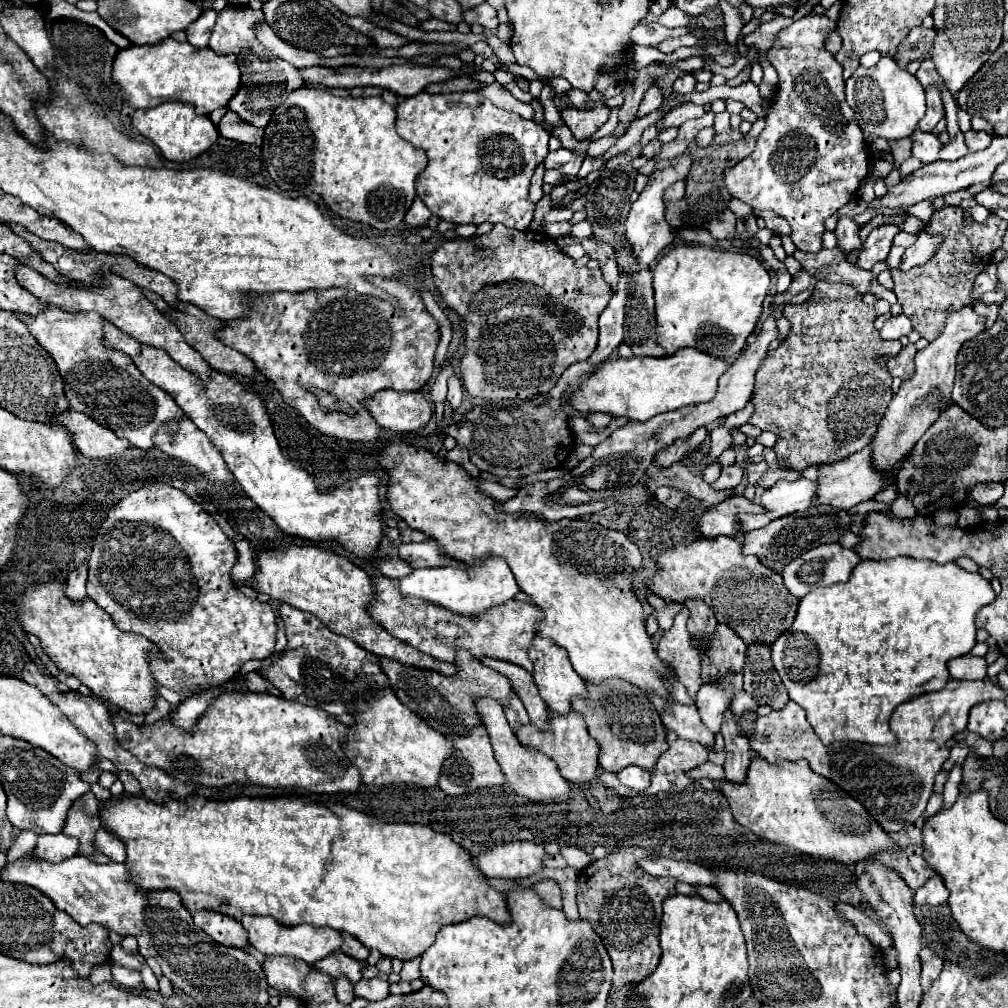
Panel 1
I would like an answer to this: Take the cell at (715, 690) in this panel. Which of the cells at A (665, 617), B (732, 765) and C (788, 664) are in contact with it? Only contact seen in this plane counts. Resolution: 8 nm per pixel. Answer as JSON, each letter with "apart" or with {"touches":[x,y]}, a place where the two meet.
{"A":"apart","B":{"touches":[723,719]},"C":"apart"}

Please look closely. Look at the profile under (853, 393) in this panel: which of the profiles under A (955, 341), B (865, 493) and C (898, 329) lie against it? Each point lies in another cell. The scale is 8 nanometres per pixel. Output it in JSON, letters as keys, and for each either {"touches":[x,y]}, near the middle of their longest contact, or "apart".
{"A":{"touches":[882,418]},"B":{"touches":[846,456]},"C":{"touches":[885,339]}}

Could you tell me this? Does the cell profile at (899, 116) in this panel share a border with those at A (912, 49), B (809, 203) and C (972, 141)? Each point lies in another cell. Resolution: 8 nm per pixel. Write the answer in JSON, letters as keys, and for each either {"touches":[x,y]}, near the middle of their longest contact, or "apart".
{"A":{"touches":[898,64]},"B":{"touches":[853,111]},"C":"apart"}

